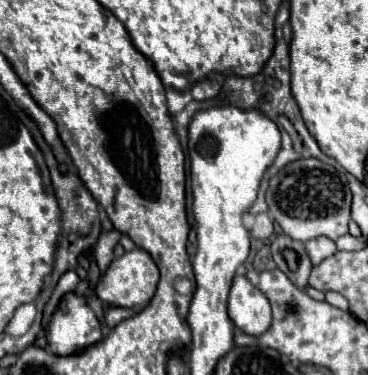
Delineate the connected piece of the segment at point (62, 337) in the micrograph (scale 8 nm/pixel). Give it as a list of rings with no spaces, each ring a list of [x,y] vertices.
[[[65,293],[47,325],[47,345],[57,355],[71,355],[103,337],[87,295]]]

